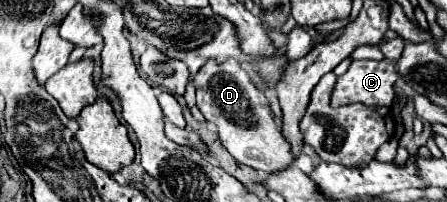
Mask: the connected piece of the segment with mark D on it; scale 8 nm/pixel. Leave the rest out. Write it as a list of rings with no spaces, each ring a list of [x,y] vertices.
[[[209,59],[193,77],[193,85],[197,89],[199,111],[207,121],[215,123],[221,143],[239,163],[265,173],[281,171],[293,163],[289,143],[281,137],[279,121],[273,117],[267,97],[251,83],[249,75],[241,71],[237,59],[227,59],[225,63]]]

